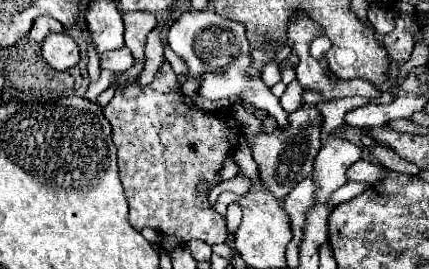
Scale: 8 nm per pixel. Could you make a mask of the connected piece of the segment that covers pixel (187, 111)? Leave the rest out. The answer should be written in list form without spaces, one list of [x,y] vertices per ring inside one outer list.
[[[168,62],[162,64],[152,84],[128,84],[116,90],[114,98],[104,106],[104,114],[112,124],[112,140],[118,148],[118,168],[130,206],[130,224],[136,230],[150,226],[184,242],[194,238],[210,246],[226,242],[228,228],[224,218],[210,210],[206,196],[196,194],[196,184],[204,178],[210,182],[218,180],[218,170],[226,154],[236,148],[236,136],[240,134],[234,118],[186,106]]]

